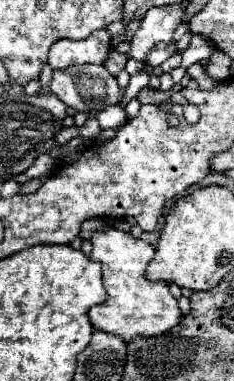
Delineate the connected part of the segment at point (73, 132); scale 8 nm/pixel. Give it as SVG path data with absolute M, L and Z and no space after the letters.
M63 127L61 133L55 137L55 141L57 141L57 145L67 145L77 135L79 135L79 127Z

